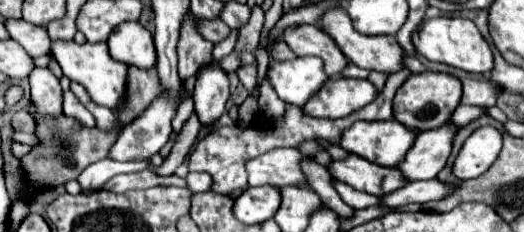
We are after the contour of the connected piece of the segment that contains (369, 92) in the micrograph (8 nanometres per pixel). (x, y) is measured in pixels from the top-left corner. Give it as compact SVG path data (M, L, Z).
M329 79L301 107L305 115L317 119L341 119L375 99L377 89L367 79Z

